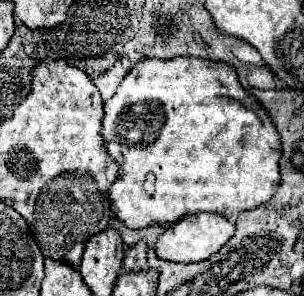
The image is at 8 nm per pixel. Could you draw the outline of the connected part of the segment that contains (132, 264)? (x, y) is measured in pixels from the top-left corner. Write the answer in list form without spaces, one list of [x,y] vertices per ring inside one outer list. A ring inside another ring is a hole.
[[[137,243],[135,247],[129,247],[127,253],[125,253],[125,259],[123,259],[123,269],[125,271],[143,271],[143,269],[147,269],[145,253],[147,253],[145,243]]]

